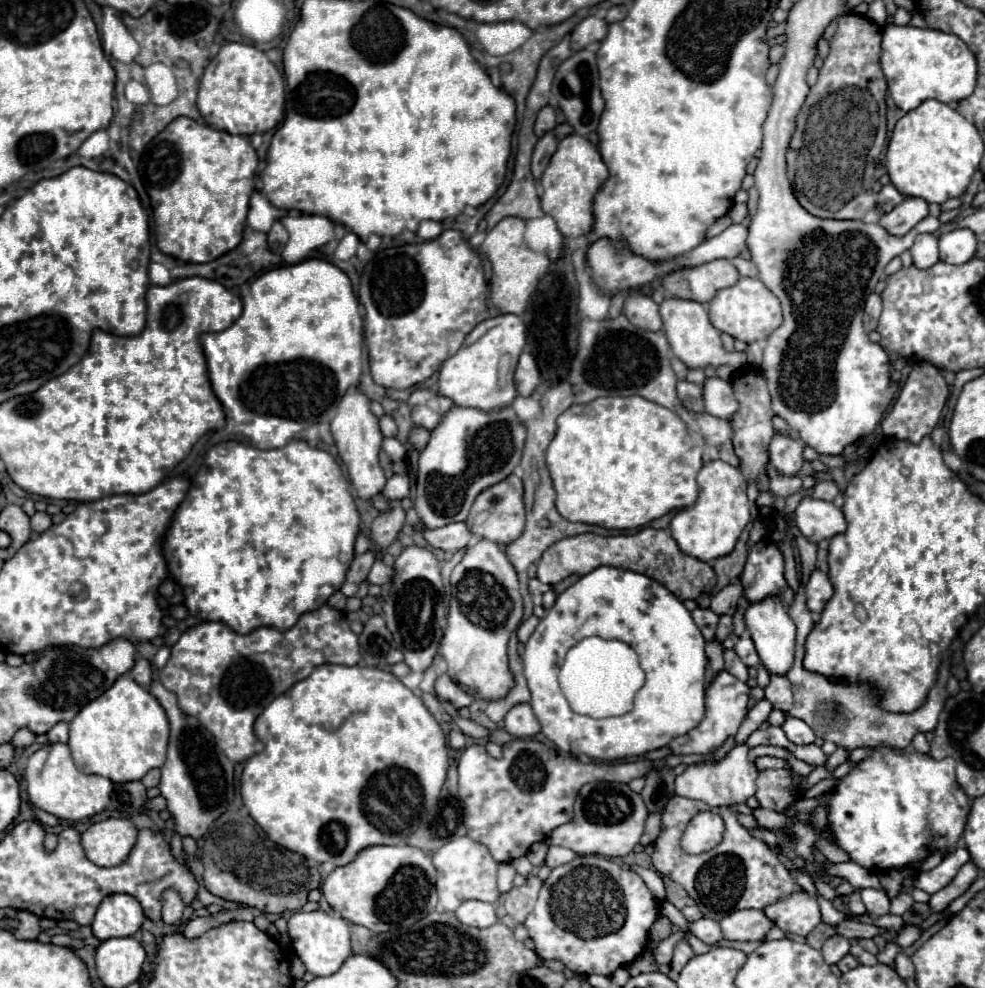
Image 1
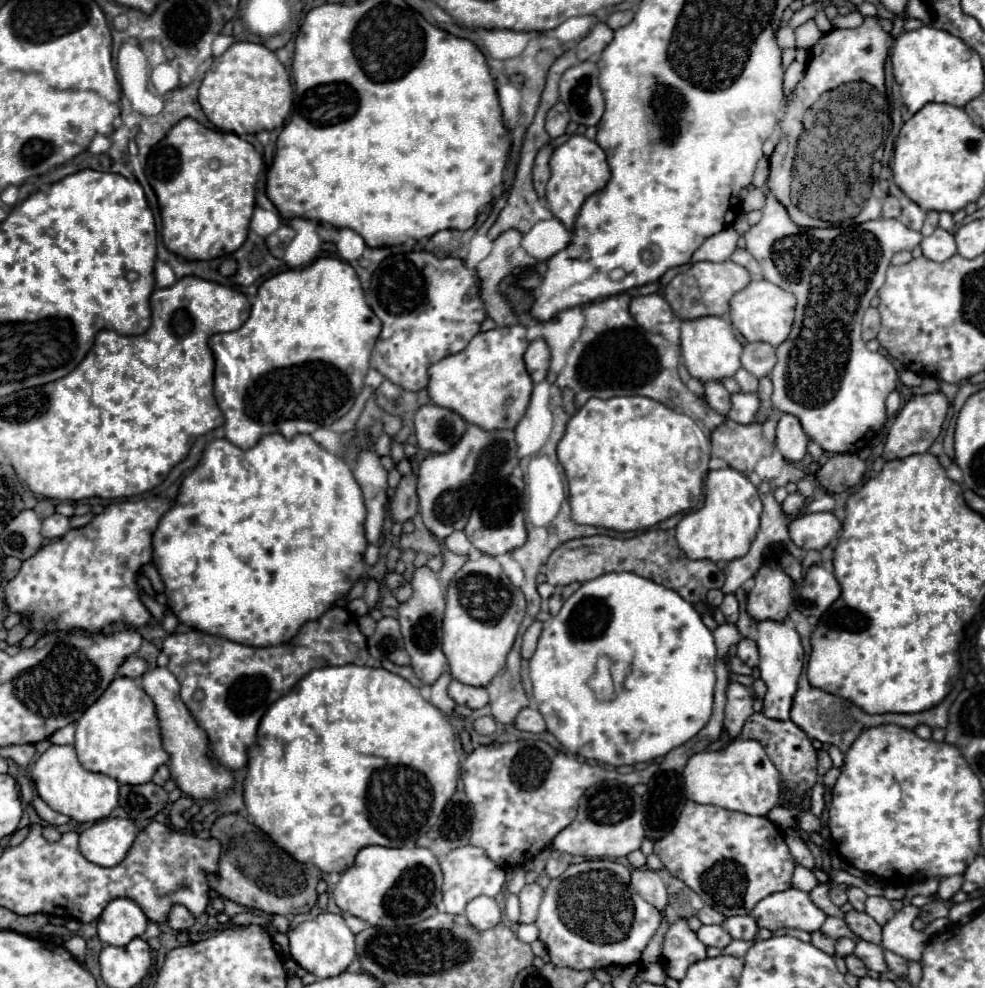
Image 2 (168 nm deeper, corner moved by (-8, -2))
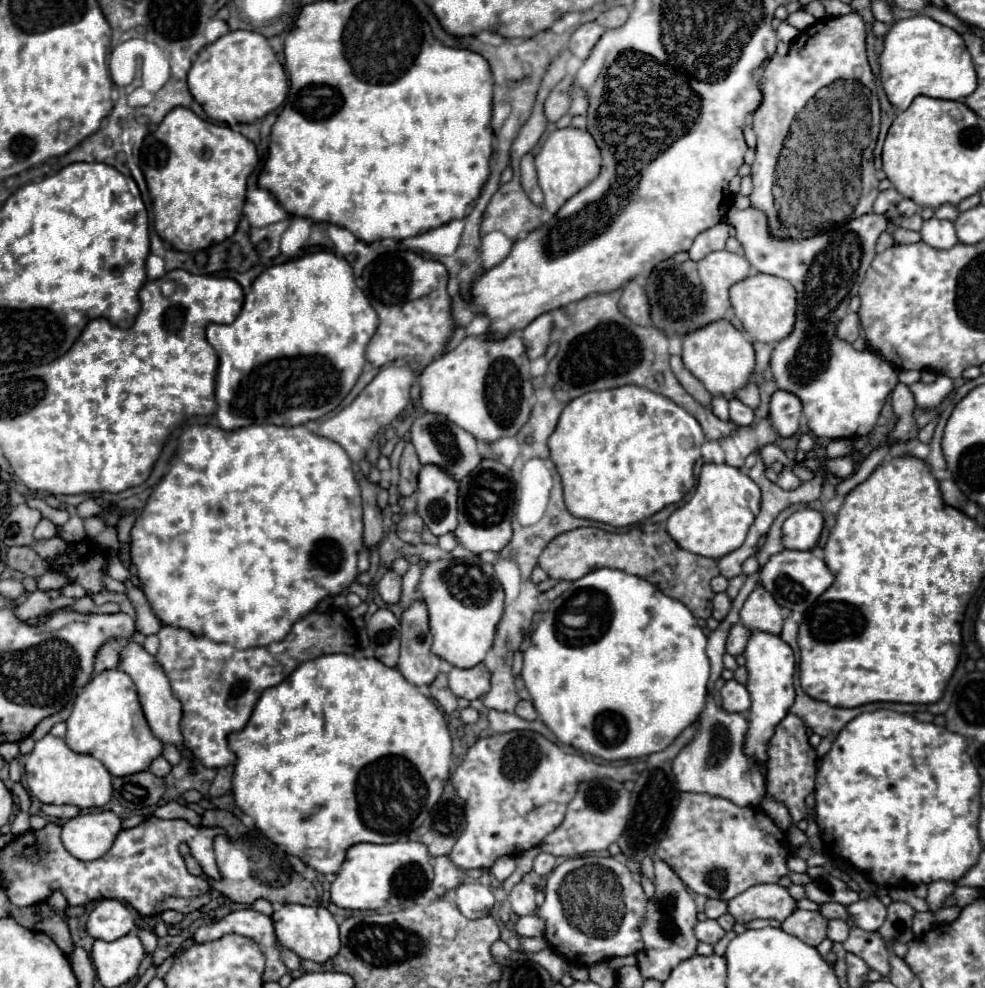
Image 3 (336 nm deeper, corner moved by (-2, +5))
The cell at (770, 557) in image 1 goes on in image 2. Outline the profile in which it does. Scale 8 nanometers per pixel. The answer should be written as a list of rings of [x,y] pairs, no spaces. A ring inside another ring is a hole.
[[[763,564],[759,568],[759,572],[755,574],[755,586],[747,598],[747,614],[757,622],[761,622],[761,620],[787,620],[787,612],[789,612],[791,604],[793,604],[793,580],[779,566],[769,568],[767,564]]]

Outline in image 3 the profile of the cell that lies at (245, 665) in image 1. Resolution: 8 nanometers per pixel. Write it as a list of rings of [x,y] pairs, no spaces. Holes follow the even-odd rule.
[[[309,613],[299,619],[283,641],[267,647],[237,649],[227,643],[215,643],[207,637],[197,637],[187,629],[163,625],[157,633],[161,647],[155,655],[167,673],[173,695],[183,705],[181,733],[185,745],[205,767],[219,769],[235,763],[235,753],[227,745],[227,737],[241,731],[259,701],[261,693],[285,681],[303,661],[317,659],[327,653],[357,653],[357,631],[351,619],[341,613]]]

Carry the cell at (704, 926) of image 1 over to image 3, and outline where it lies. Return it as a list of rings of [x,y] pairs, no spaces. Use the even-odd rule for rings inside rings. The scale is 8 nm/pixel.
[[[705,919],[705,921],[699,921],[695,925],[695,935],[697,935],[699,941],[705,941],[709,945],[715,945],[725,935],[725,931],[721,929],[721,925],[717,921]]]

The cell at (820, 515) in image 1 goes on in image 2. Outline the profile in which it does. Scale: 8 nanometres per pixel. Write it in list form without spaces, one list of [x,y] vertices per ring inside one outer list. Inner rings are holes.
[[[831,512],[799,516],[789,526],[789,536],[801,550],[823,550],[841,530],[841,522]]]

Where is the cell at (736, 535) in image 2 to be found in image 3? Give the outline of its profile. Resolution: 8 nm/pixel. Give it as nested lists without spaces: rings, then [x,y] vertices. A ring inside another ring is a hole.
[[[705,463],[699,473],[699,483],[693,497],[667,519],[667,533],[689,553],[719,559],[743,545],[747,531],[759,513],[761,491],[755,481],[741,469],[731,465]]]

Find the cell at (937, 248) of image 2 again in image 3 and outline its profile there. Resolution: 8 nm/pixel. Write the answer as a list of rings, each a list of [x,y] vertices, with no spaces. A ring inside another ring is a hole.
[[[931,217],[923,223],[921,239],[935,249],[951,249],[957,243],[953,223],[945,219],[937,219],[937,217]]]

